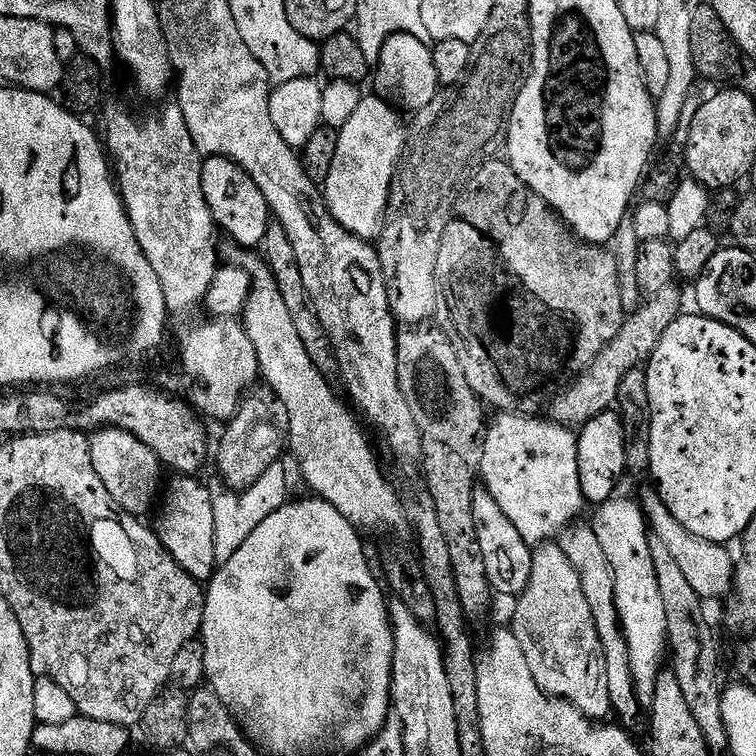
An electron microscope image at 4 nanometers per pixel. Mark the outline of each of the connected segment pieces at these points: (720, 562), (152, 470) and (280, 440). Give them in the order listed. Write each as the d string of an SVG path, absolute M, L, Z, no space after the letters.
M648 486L642 489L640 496L638 495L638 503L643 508L651 535L657 536L668 547L668 552L671 552L682 574L690 581L690 586L694 586L701 600L711 602L733 591L734 556L733 553L727 552L729 549L725 545L715 544L690 534L690 530L686 530L686 526L682 526L682 522L678 522L678 518L670 514L666 502L655 487Z
M103 428L91 437L90 443L94 470L98 470L98 478L102 478L102 486L110 490L110 498L118 502L123 512L144 518L144 515L151 510L152 503L154 508L162 492L160 459L152 453L150 446L146 446L137 436L121 428Z
M253 387L240 403L234 418L227 421L225 428L228 429L220 445L214 448L214 464L216 460L216 468L231 491L241 492L254 486L254 482L258 482L258 478L262 478L262 474L266 474L266 470L270 470L270 466L281 459L280 451L286 448L287 427L288 415L283 402L269 387Z

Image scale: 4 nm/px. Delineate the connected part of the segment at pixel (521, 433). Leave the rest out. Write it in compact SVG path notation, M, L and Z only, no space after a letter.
M499 413L495 418L485 433L481 481L530 546L551 541L586 508L578 476L577 433L537 417Z

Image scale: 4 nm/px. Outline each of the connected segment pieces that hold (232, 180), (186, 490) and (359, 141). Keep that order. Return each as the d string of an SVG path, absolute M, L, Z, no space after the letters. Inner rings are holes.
M221 156L207 157L202 166L202 194L206 194L206 206L210 206L212 221L223 235L225 232L233 240L233 245L245 250L256 250L263 245L270 223L268 203L246 170Z
M177 475L176 480L167 481L166 487L162 492L162 503L159 505L160 517L154 523L154 531L158 539L162 542L162 546L170 554L170 558L174 558L174 562L178 562L178 566L182 566L182 570L186 574L190 574L190 578L201 582L211 580L212 575L216 572L218 561L216 558L216 543L214 542L214 495L213 489L208 489L206 485L196 476Z
M368 94L361 99L350 122L339 129L337 152L330 176L322 185L322 195L334 219L359 240L379 241L384 228L384 213L388 210L392 182L408 146L408 128L402 117L387 101Z

